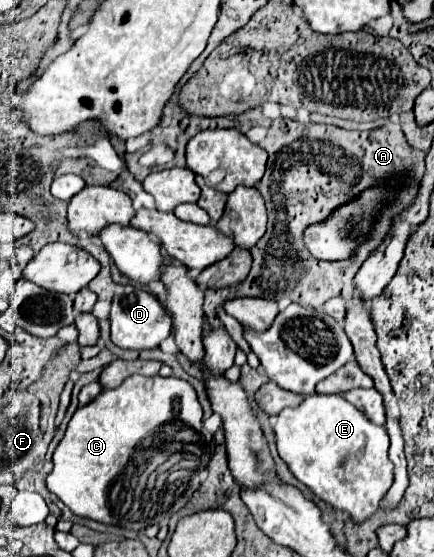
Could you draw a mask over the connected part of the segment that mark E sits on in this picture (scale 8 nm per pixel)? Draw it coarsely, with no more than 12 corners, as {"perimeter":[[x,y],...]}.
{"perimeter":[[338,394],[274,422],[280,458],[358,524],[394,482],[388,434]]}

